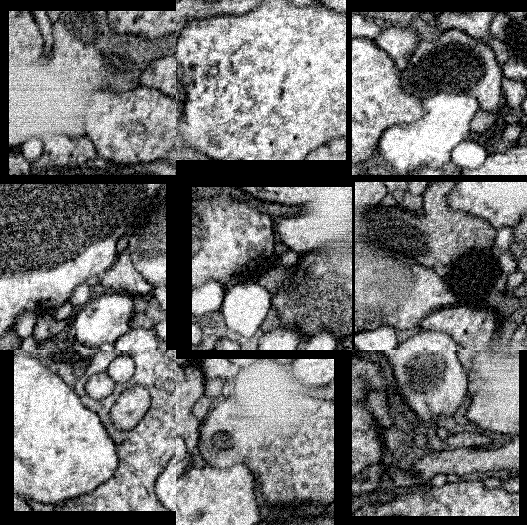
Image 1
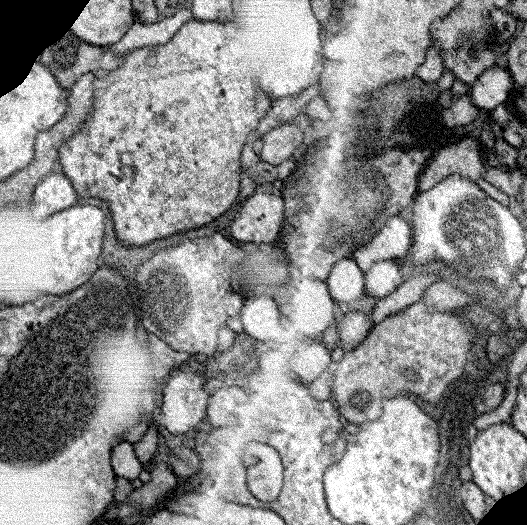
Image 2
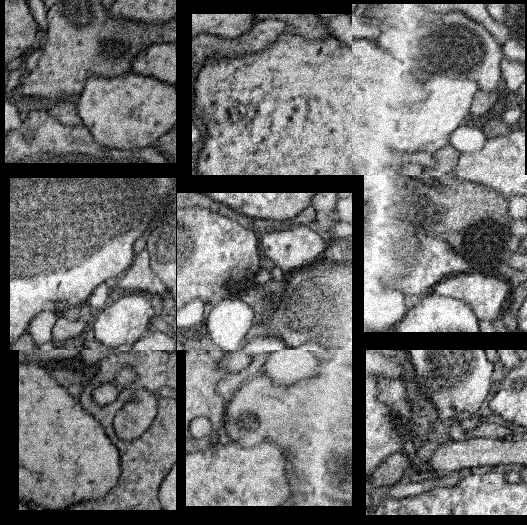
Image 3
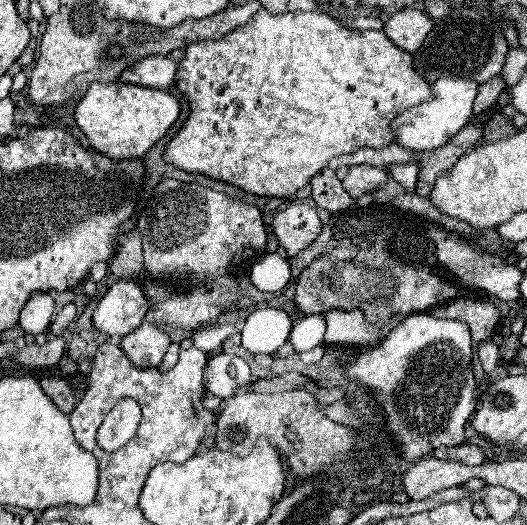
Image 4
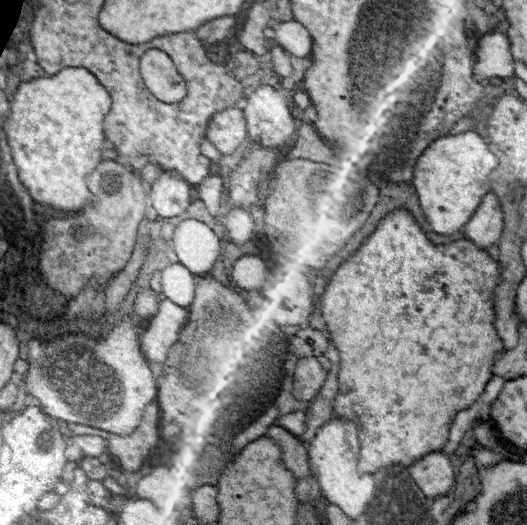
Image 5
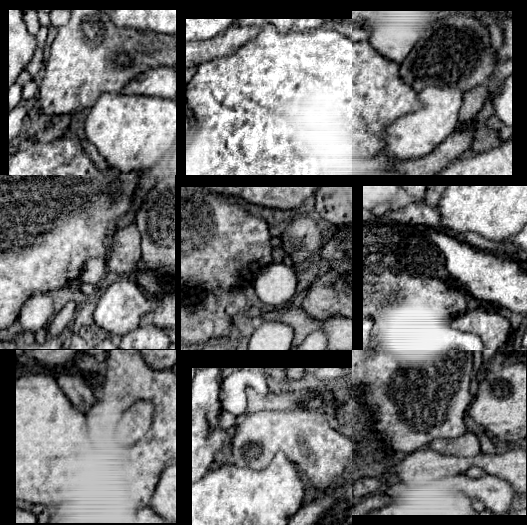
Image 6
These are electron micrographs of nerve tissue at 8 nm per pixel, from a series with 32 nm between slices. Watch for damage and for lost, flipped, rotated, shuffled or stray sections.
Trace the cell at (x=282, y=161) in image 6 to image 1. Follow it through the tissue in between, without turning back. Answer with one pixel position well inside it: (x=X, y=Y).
(x=264, y=88)

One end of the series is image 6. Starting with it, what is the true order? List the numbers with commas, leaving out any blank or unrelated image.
6, 4, 5, 2, 3, 1

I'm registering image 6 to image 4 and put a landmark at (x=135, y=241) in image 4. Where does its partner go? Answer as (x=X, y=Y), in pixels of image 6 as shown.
(x=134, y=240)

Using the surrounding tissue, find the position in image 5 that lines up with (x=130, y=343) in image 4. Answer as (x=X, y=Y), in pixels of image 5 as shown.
(x=233, y=116)

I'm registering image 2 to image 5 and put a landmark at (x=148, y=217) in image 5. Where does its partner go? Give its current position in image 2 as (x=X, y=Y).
(x=341, y=354)

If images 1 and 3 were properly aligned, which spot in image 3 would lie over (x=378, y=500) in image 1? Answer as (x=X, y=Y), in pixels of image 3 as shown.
(x=402, y=491)

